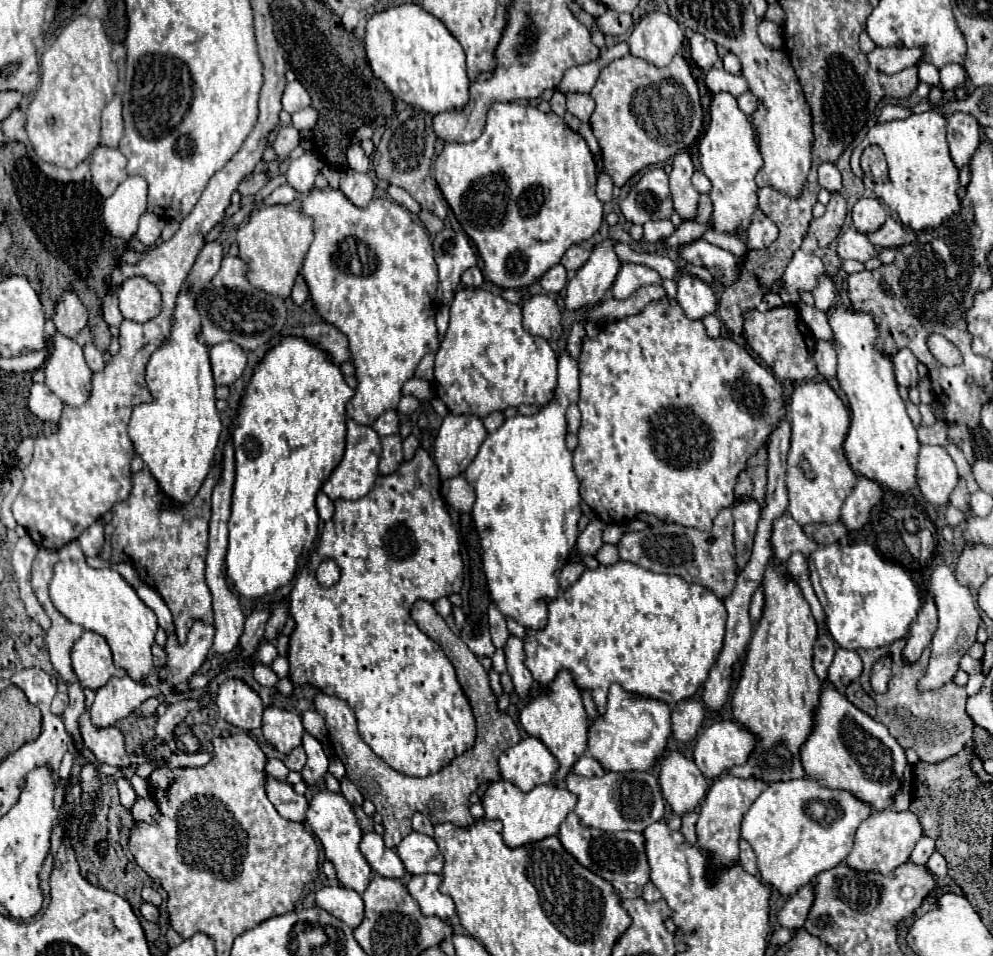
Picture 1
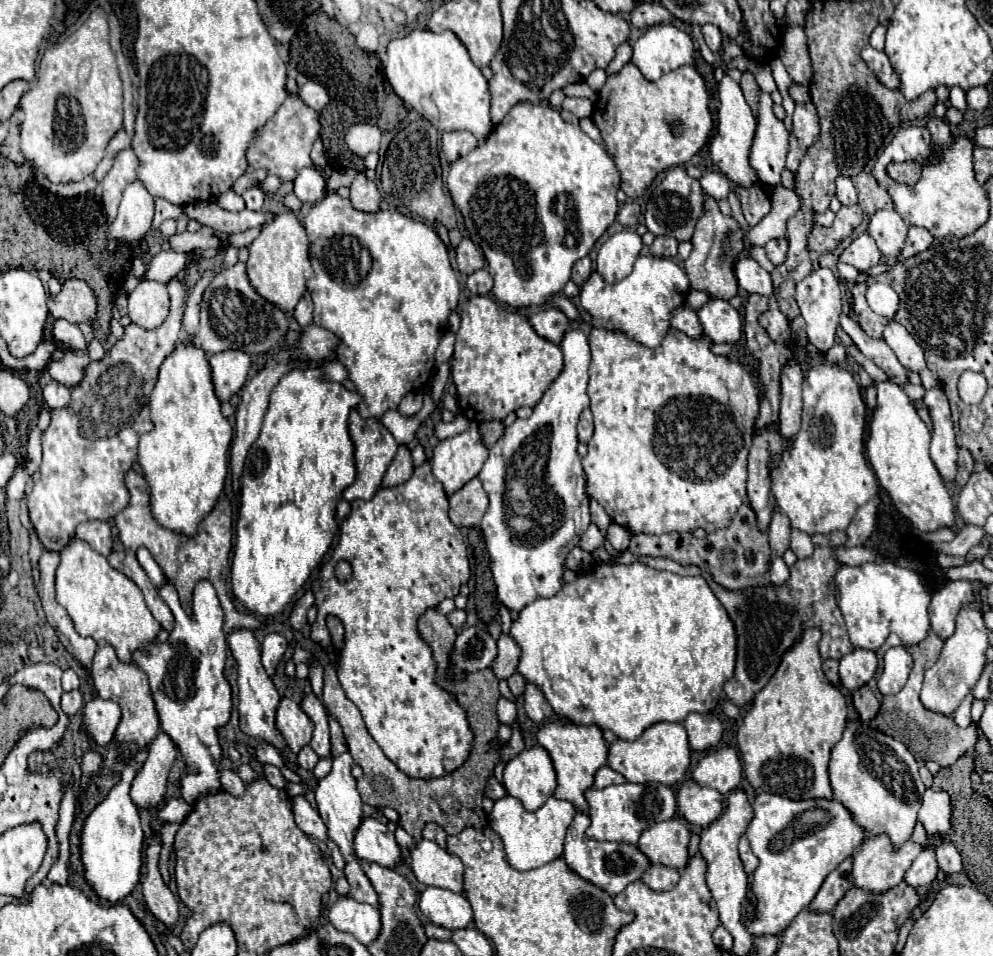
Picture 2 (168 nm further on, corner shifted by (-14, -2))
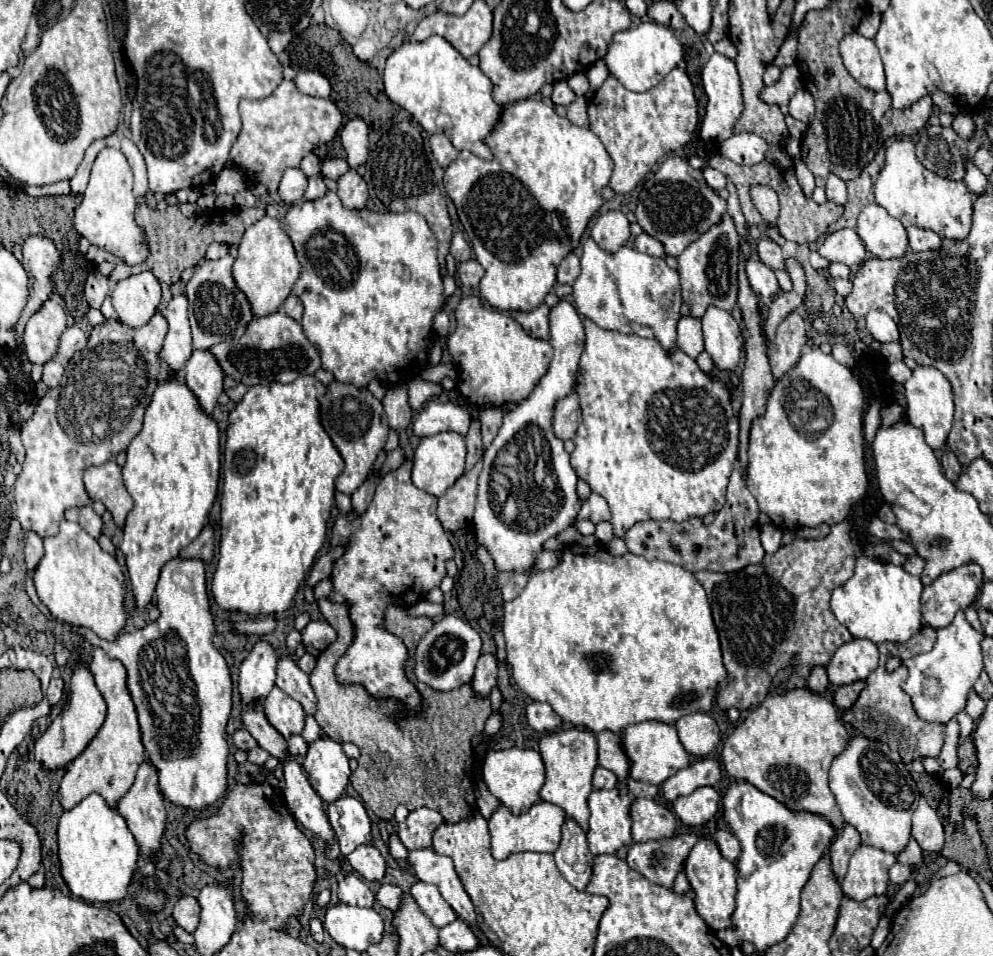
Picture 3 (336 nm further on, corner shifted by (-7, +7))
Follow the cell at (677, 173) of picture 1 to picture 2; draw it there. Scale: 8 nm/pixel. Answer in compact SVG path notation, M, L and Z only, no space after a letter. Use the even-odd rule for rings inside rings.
M704 192L704 214L700 216L694 236L692 236L692 254L686 260L686 274L690 278L690 286L696 290L710 292L712 298L730 300L738 292L738 284L732 272L732 266L740 252L744 250L744 232L734 218L726 218L720 214L718 204L712 196Z

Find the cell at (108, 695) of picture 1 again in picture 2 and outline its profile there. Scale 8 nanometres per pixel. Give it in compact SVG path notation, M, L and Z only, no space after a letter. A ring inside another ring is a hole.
M96 696L84 706L86 732L94 738L98 746L106 746L108 742L112 742L120 718L122 718L120 706L114 700L104 700Z

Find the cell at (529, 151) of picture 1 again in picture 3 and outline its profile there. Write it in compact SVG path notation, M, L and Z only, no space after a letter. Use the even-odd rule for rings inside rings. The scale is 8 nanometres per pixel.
M537 99L505 105L497 127L487 137L487 145L493 151L491 161L471 151L461 151L445 169L443 183L457 207L475 259L485 269L479 283L481 297L497 311L531 311L543 303L545 295L555 285L557 265L579 245L589 219L601 207L601 191L609 183L613 161L591 129L573 125L567 117L559 117L549 103Z

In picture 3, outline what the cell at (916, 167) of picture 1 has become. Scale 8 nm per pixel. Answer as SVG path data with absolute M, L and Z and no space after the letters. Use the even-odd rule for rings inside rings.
M907 137L897 139L887 147L885 167L873 183L875 203L887 209L887 213L899 219L905 227L913 225L921 229L931 229L945 239L965 239L969 235L973 215L973 195L969 193L965 181L949 181L927 171L911 153L913 141Z

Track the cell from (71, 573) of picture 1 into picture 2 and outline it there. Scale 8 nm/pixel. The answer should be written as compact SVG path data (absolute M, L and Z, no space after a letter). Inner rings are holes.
M72 540L60 552L56 600L70 614L78 634L112 644L118 652L118 660L124 664L132 662L136 650L146 650L162 630L160 622L156 622L146 608L140 588L128 576L114 570L102 554L94 552L90 544L82 540Z

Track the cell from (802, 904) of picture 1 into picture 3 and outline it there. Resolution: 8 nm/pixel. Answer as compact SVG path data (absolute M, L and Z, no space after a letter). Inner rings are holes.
M845 825L841 835L831 843L831 867L839 881L843 879L847 871L847 863L859 845L861 845L861 839L853 825Z

